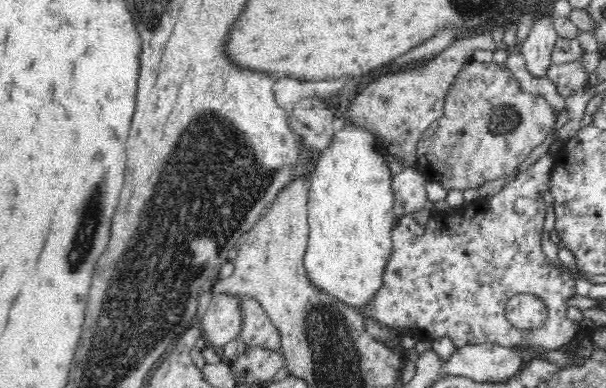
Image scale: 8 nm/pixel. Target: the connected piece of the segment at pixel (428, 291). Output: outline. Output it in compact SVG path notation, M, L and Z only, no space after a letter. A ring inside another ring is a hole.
M544 155L528 167L527 173L518 173L515 180L492 197L479 196L473 202L461 208L451 208L446 213L435 211L424 226L407 213L397 219L392 231L392 254L385 270L385 287L371 305L373 318L389 328L395 327L405 334L414 334L429 343L449 334L453 336L457 348L467 343L488 342L511 349L527 342L528 337L524 337L523 332L517 331L506 319L504 308L508 299L527 294L543 299L549 312L549 321L543 329L529 334L529 340L549 350L565 344L578 329L578 325L574 325L567 317L564 303L564 299L577 294L577 279L569 270L559 272L541 250L541 233L546 230L546 214L540 193L548 190L553 157Z

